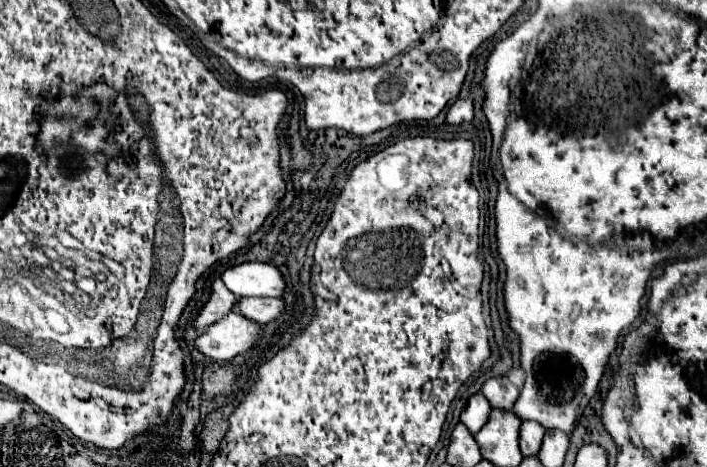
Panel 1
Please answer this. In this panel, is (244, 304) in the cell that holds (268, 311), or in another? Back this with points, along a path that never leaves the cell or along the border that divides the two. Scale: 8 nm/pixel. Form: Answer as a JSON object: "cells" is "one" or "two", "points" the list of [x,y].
{"cells":"one","points":[[256,313]]}

